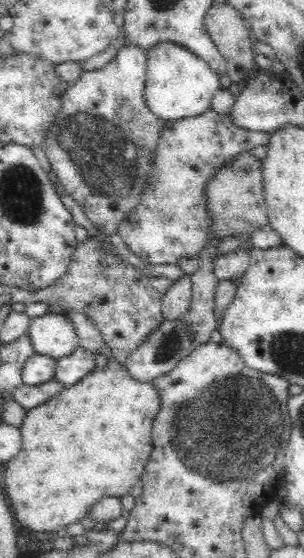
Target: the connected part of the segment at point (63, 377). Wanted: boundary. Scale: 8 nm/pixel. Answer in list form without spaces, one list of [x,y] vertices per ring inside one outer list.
[[[77,348],[70,356],[56,360],[53,378],[66,387],[77,384],[87,374],[91,374],[91,370],[95,368],[95,355],[83,348]]]

